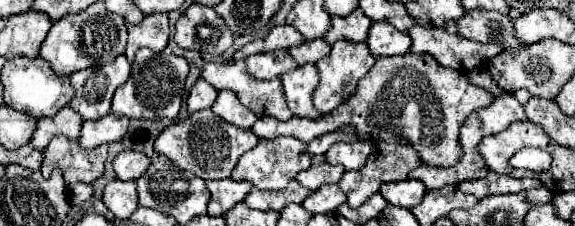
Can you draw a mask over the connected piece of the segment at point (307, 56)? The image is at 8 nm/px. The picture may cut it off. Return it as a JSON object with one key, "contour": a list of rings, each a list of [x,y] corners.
{"contour":[[[316,38],[316,40],[306,40],[300,46],[292,46],[290,54],[298,64],[308,64],[308,62],[318,62],[320,58],[326,58],[330,54],[330,46],[322,38]]]}

